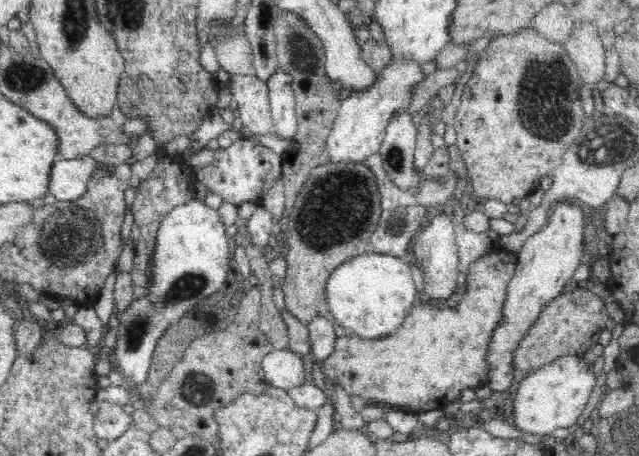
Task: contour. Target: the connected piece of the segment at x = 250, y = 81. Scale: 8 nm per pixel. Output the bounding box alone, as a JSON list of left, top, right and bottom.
[229,74,273,134]

